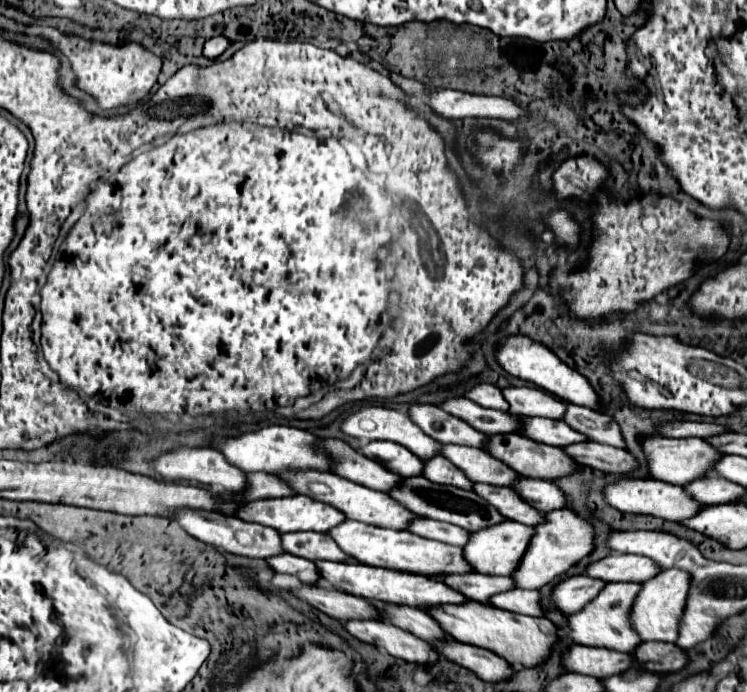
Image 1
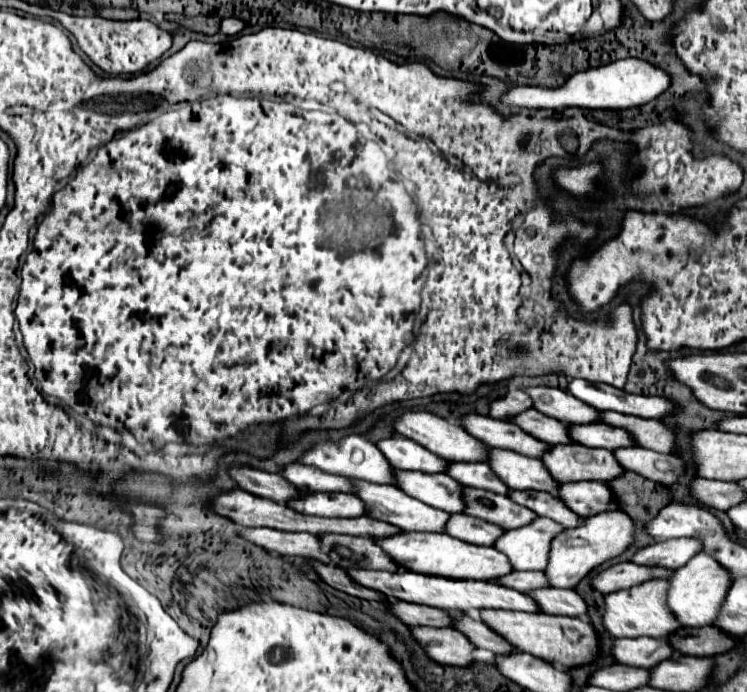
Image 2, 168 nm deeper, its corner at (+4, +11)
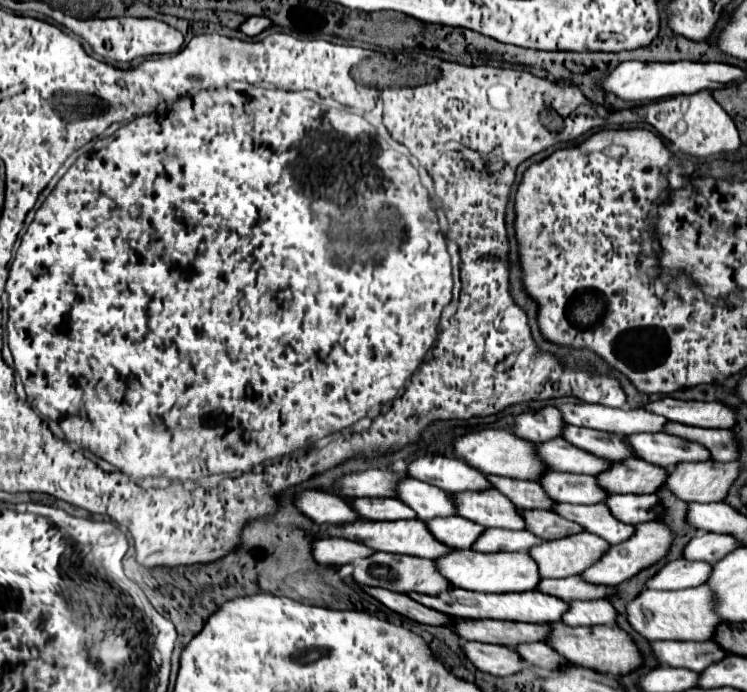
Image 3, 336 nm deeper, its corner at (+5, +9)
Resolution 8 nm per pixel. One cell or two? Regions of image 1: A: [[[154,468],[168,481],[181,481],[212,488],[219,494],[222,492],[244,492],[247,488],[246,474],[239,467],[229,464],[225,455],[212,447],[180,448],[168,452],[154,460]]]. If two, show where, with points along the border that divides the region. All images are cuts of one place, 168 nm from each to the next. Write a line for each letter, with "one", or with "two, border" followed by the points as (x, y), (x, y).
A: one

